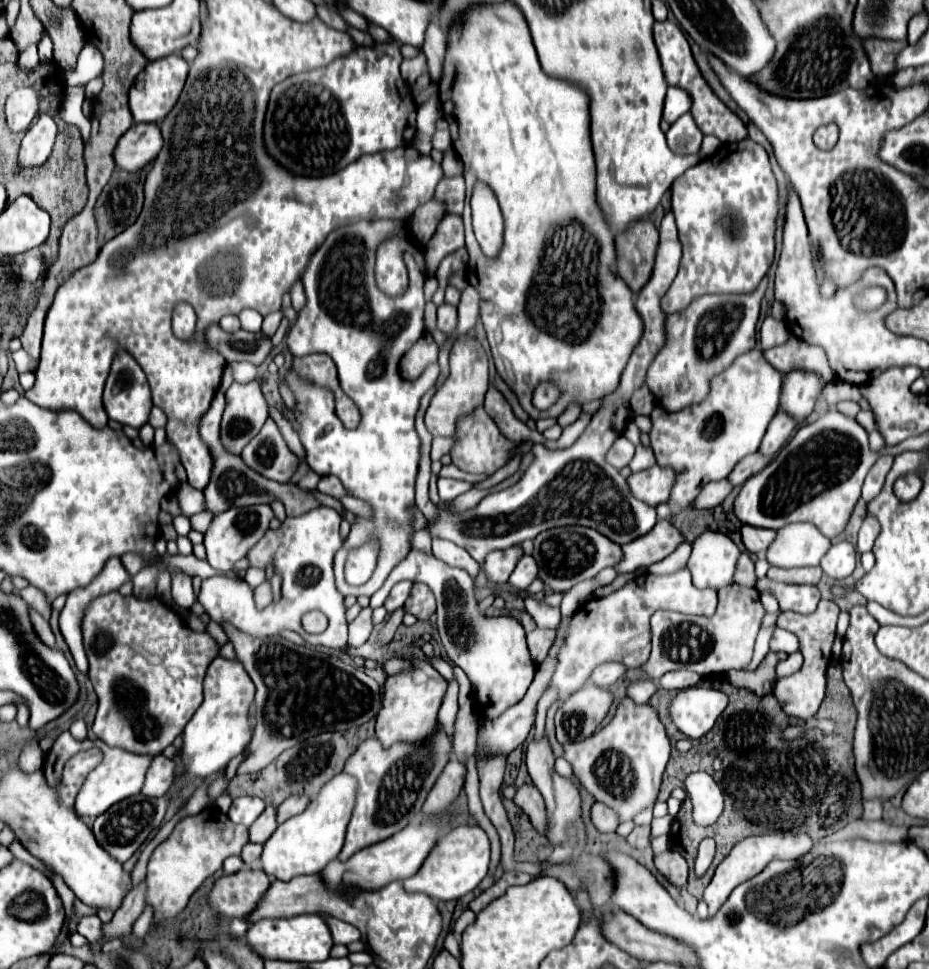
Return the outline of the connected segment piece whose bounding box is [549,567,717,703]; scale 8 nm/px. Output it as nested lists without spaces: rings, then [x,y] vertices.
[[[681,567],[669,575],[653,575],[645,573],[637,579],[629,581],[625,587],[617,589],[607,597],[599,597],[595,601],[585,603],[571,619],[565,643],[557,653],[557,663],[549,687],[555,687],[563,703],[577,689],[581,689],[593,669],[605,661],[621,661],[629,669],[641,667],[649,659],[651,651],[651,629],[649,619],[659,609],[673,609],[691,615],[713,615],[717,607],[717,591],[713,589],[697,589],[691,583],[691,573],[687,567]]]

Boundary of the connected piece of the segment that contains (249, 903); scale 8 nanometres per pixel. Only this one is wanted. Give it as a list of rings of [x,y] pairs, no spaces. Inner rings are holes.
[[[241,869],[215,881],[215,887],[209,895],[209,905],[223,917],[243,919],[257,909],[269,887],[271,879],[261,869]]]

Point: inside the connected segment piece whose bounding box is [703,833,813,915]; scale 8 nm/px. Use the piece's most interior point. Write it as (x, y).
(748, 857)

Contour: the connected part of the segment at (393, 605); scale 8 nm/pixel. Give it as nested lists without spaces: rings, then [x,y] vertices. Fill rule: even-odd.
[[[401,581],[401,583],[397,583],[397,585],[391,589],[391,593],[389,593],[387,601],[385,601],[385,609],[387,609],[389,613],[393,613],[395,609],[403,607],[403,603],[407,601],[407,597],[409,597],[409,593],[411,593],[411,587],[413,587],[411,581]]]

